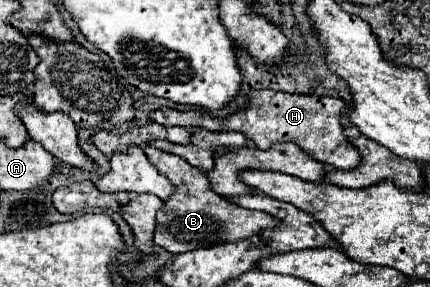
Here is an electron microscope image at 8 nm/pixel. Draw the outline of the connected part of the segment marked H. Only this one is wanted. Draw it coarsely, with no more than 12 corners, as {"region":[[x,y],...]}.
{"region":[[273,90],[215,118],[159,108],[163,126],[235,130],[257,148],[293,142],[339,170],[359,166],[345,102]]}

